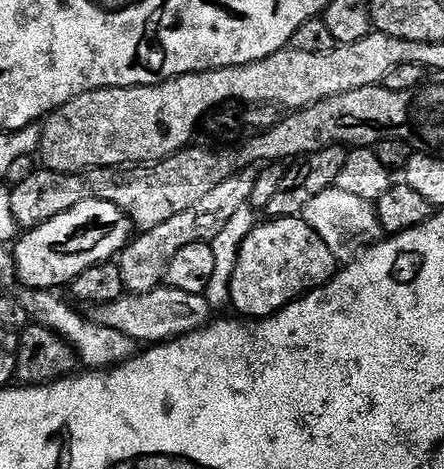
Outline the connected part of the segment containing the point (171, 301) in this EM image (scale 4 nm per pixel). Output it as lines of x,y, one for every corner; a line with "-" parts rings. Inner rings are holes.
158,287
146,293
129,293
106,305
96,306
92,310
91,320
114,331
123,331
123,335
135,343
160,343
182,337
209,324
211,308
204,295
187,295
187,291

